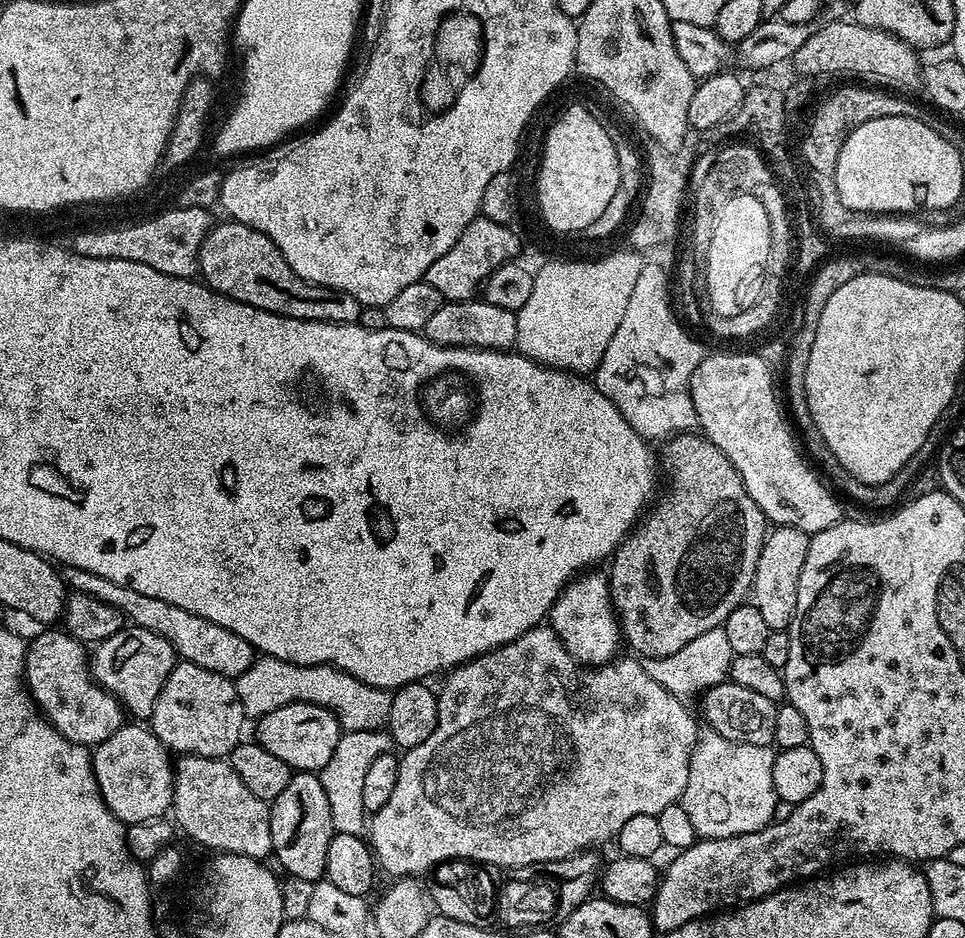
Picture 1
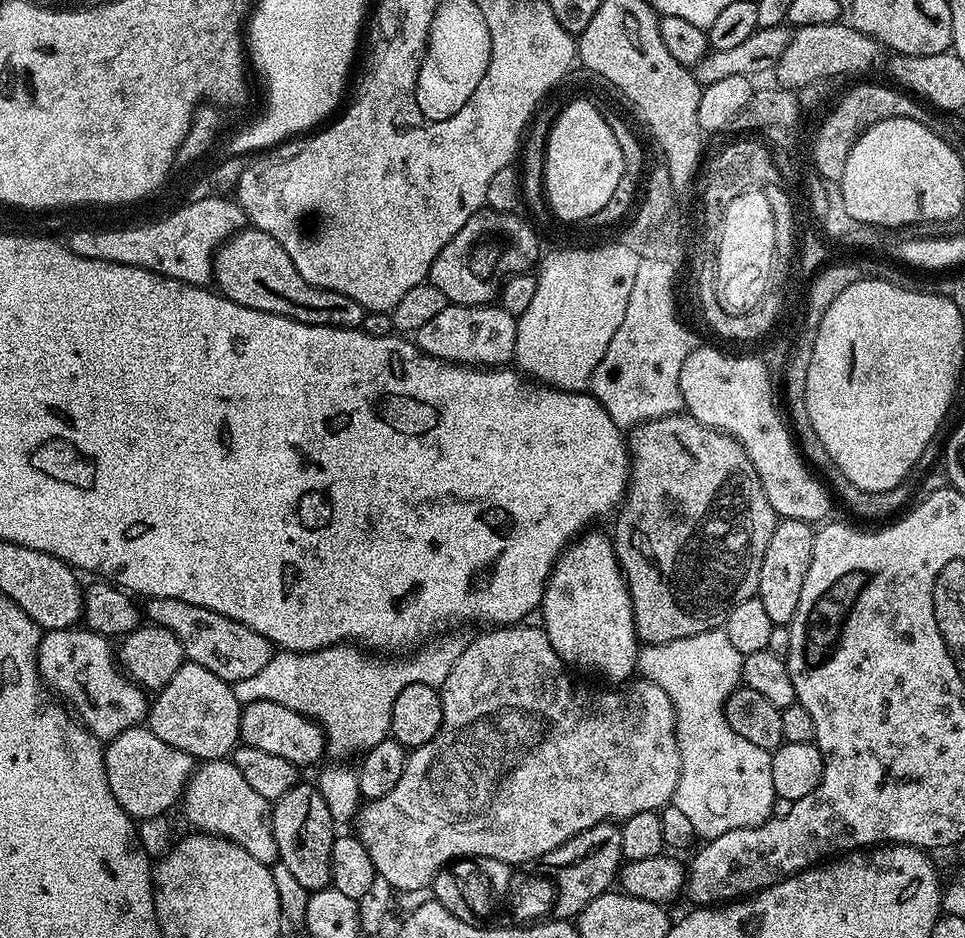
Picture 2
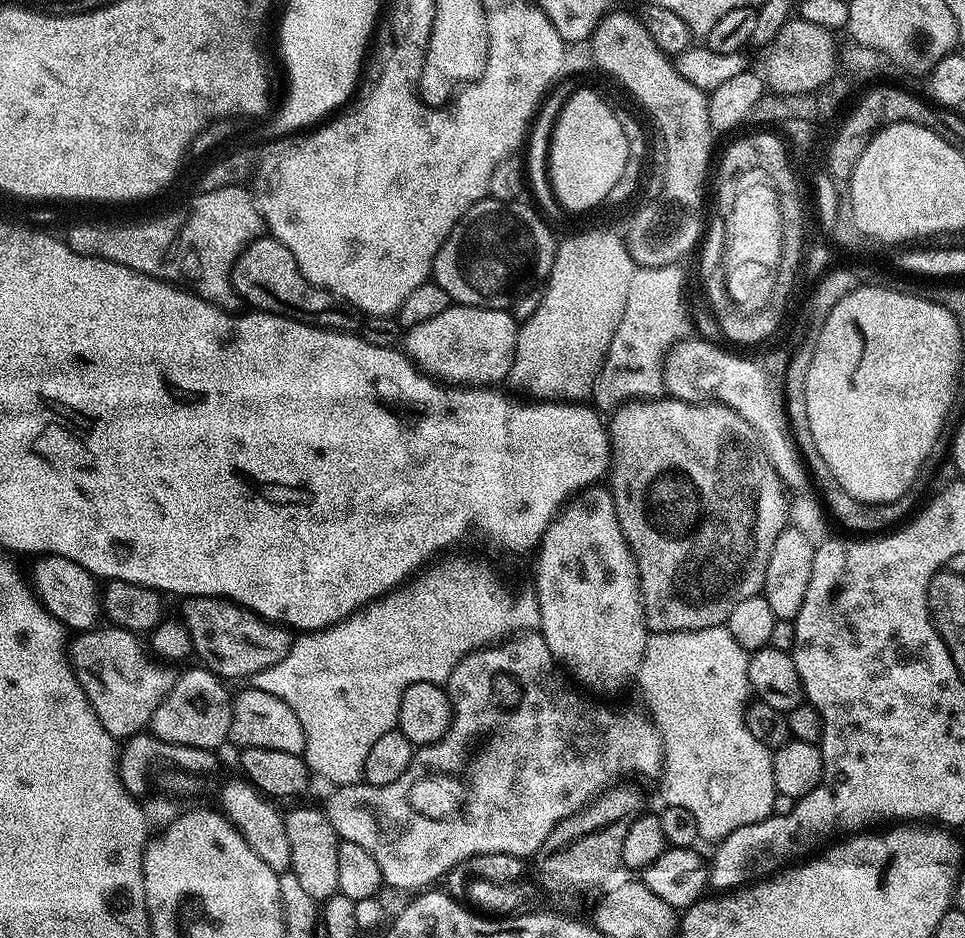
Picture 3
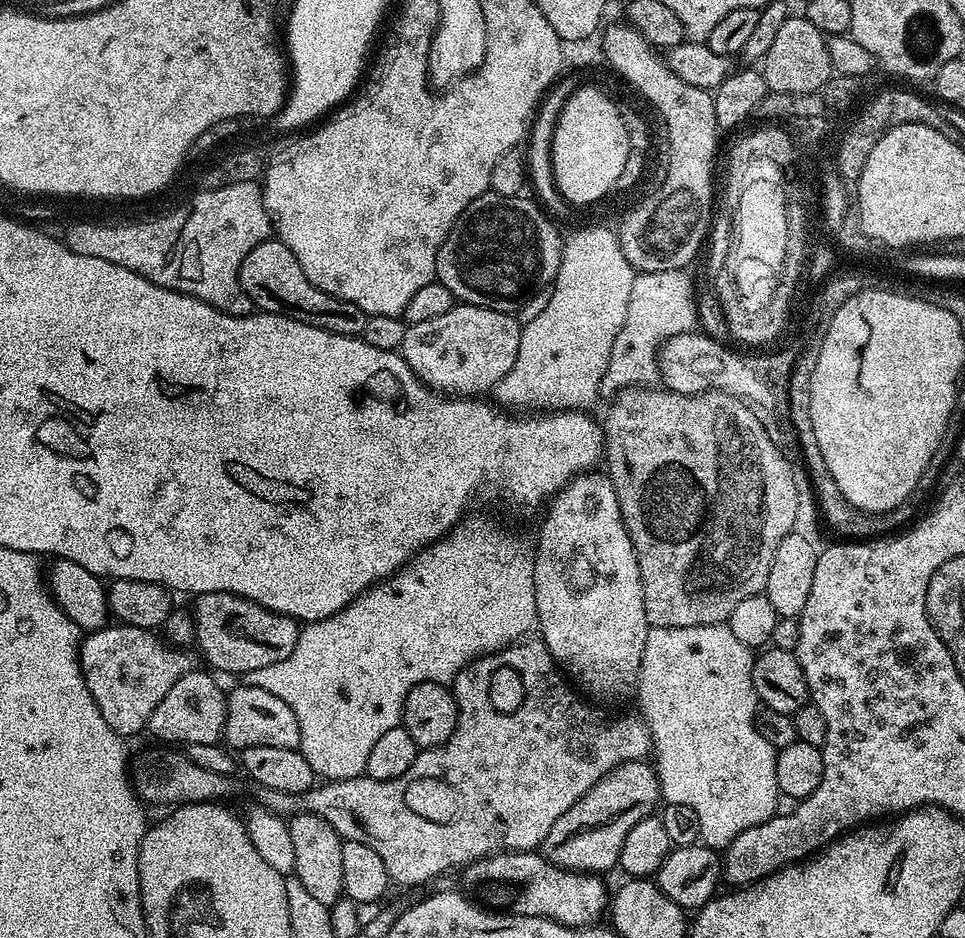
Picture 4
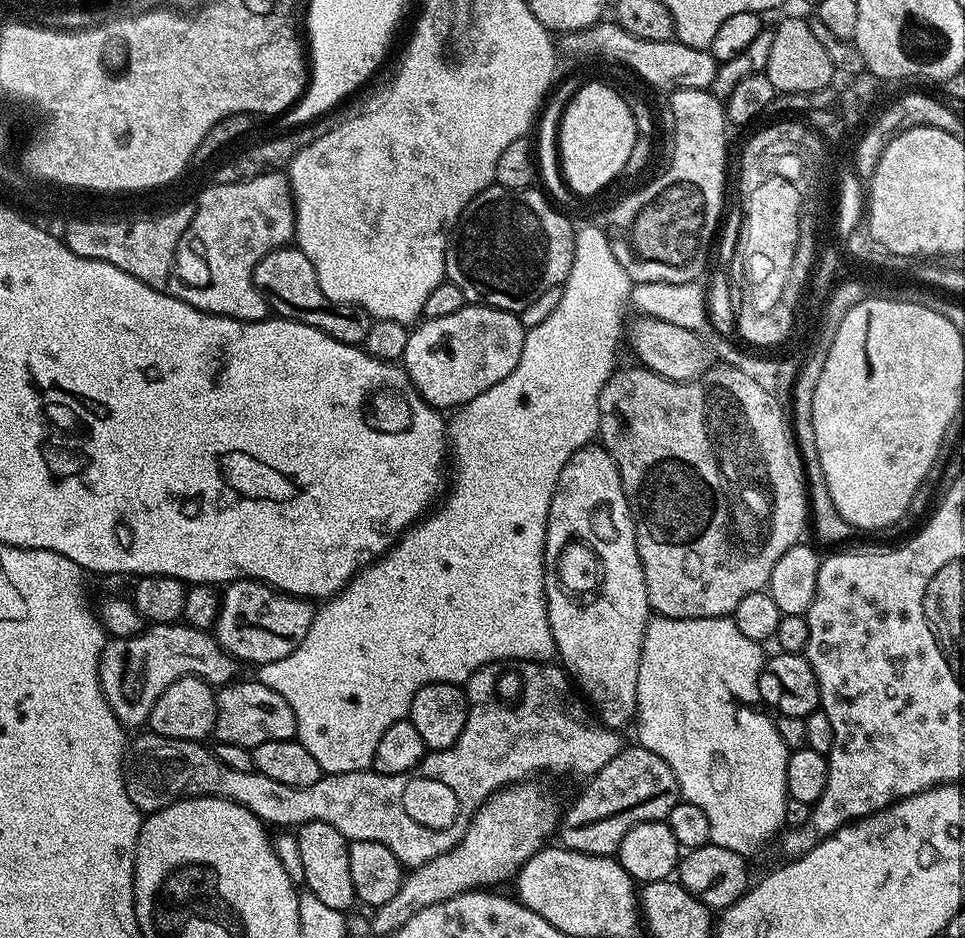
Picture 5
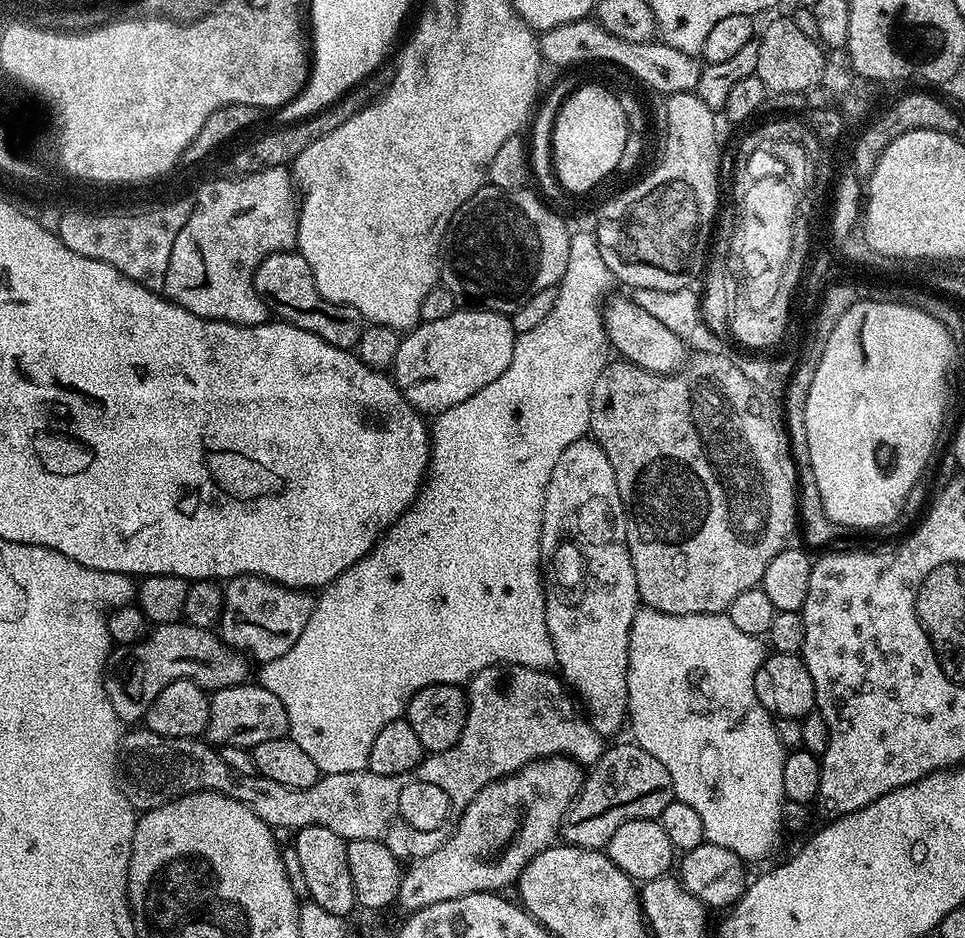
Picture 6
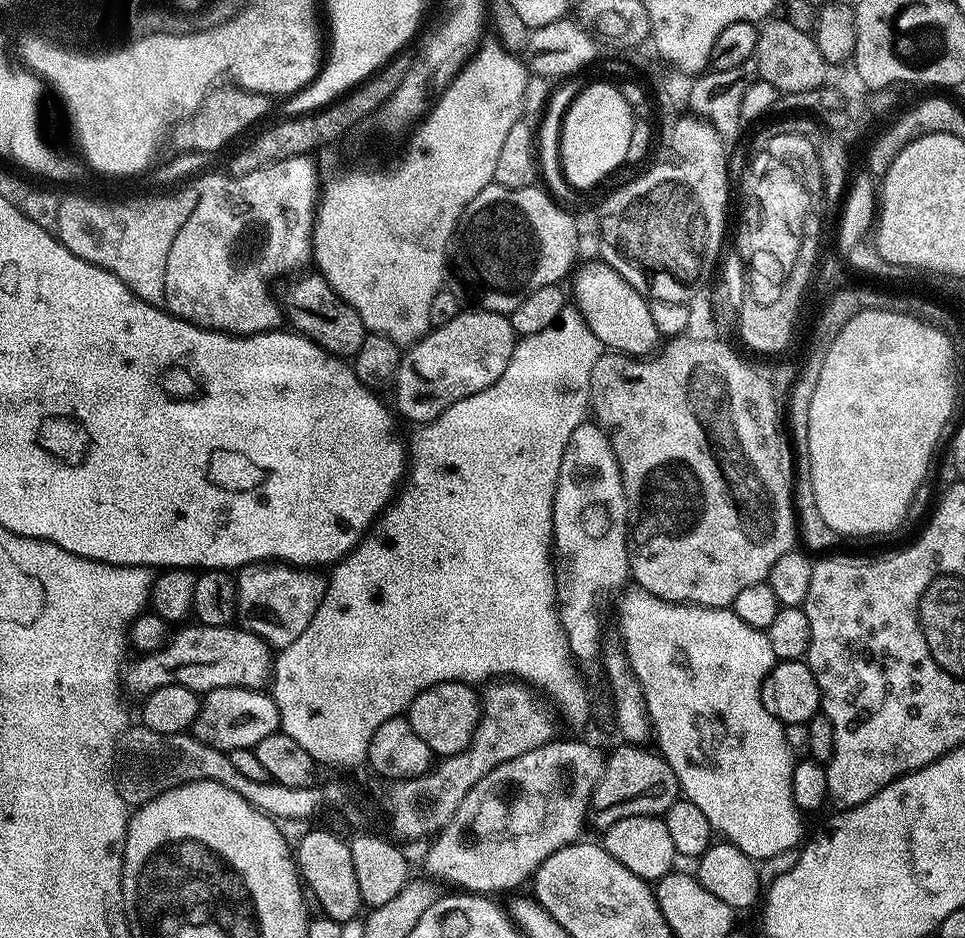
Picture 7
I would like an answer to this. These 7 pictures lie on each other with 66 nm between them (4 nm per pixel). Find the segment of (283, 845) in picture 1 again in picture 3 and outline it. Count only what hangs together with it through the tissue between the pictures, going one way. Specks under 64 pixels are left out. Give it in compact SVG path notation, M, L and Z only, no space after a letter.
M304 804L301 808L292 808L283 813L286 839L290 842L290 871L298 878L300 885L317 902L328 901L338 893L338 846L340 837L336 835L334 826L330 822L327 811L323 807L311 808Z

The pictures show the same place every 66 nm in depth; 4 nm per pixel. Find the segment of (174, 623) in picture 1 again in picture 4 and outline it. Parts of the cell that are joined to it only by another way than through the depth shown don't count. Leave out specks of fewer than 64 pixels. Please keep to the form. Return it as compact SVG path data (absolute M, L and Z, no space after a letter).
M201 592L195 597L196 639L199 655L208 659L207 667L220 672L247 674L262 670L262 666L274 666L282 658L290 658L294 646L298 646L301 625L291 616L283 616L263 608L258 602L236 596L233 592Z

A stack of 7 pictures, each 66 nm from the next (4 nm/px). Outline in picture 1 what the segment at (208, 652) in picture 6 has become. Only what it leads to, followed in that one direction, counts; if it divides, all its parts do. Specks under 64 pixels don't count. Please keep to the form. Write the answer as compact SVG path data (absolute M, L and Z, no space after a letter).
M40 630L33 640L29 639L24 654L24 684L36 707L49 724L53 724L67 740L75 744L95 746L106 742L110 734L117 732L126 723L124 705L115 696L108 695L108 691L101 684L92 679L90 671L90 656L85 645L75 640L69 632L63 630Z

